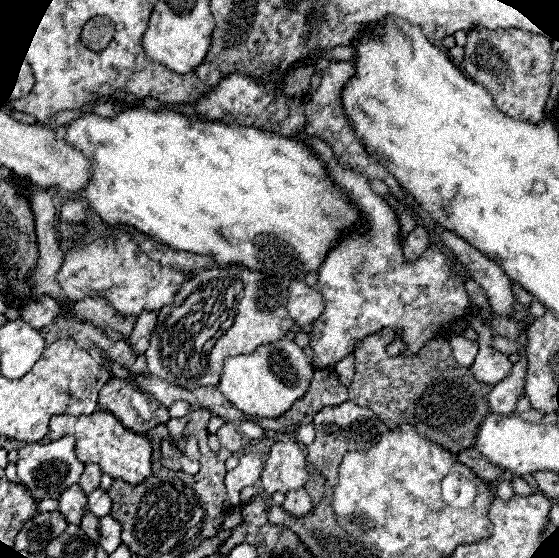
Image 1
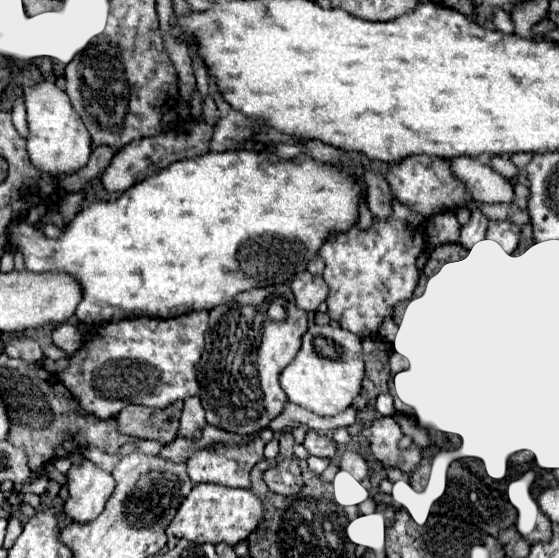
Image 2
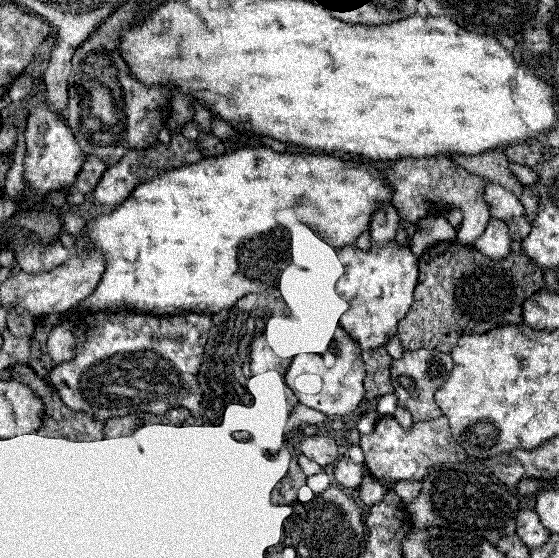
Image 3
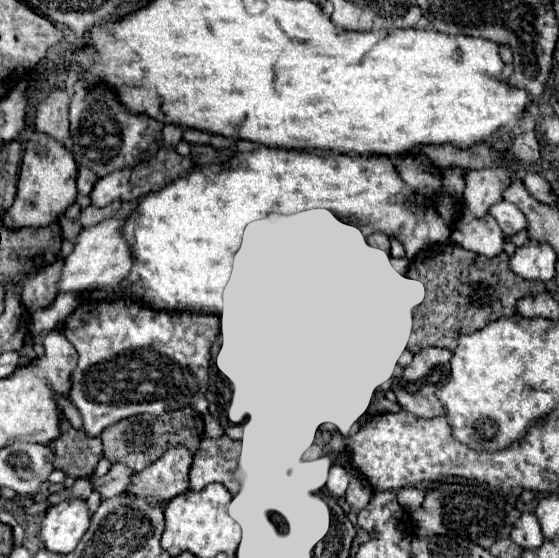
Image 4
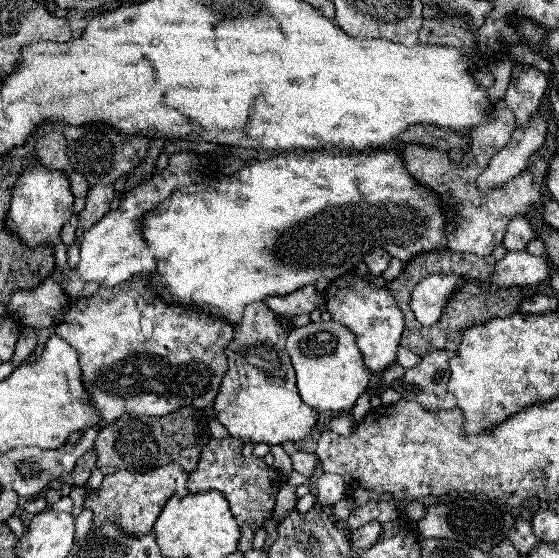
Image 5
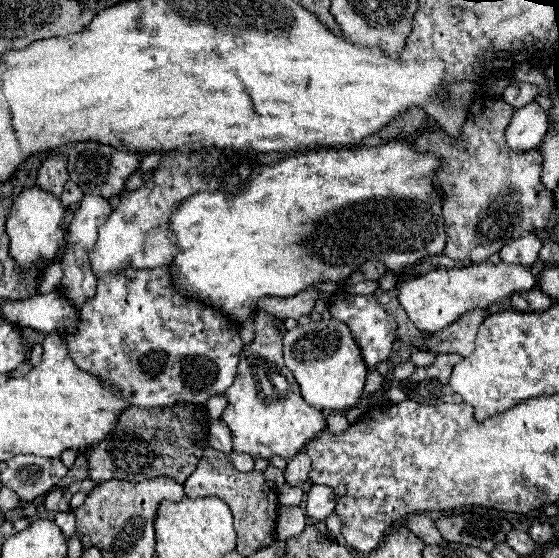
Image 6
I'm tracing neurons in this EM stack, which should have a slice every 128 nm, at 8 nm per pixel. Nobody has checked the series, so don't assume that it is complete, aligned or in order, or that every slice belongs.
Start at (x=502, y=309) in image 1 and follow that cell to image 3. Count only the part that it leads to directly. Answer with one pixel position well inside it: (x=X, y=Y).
(x=503, y=205)

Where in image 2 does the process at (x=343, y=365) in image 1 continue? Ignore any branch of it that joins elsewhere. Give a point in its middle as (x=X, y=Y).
(x=389, y=331)

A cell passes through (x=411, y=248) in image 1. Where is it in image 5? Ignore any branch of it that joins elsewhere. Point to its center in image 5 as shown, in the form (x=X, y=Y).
(x=377, y=262)

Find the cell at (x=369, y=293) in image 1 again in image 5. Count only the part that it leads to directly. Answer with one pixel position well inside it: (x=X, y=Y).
(x=376, y=320)

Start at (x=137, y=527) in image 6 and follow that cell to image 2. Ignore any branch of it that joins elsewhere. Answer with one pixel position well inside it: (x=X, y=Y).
(x=193, y=419)

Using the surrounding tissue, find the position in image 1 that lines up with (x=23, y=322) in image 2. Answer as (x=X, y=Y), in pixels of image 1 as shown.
(x=40, y=178)

